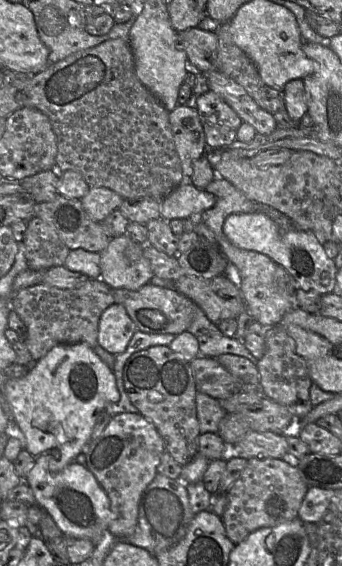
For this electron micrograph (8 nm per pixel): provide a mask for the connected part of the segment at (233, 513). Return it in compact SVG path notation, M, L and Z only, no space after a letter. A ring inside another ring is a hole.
M287 457L250 458L240 477L226 492L227 505L221 516L227 537L236 545L263 527L274 527L298 517L308 486L297 462Z

